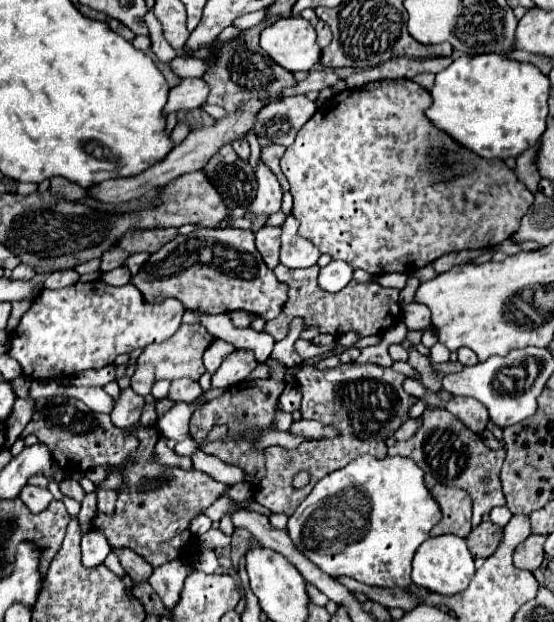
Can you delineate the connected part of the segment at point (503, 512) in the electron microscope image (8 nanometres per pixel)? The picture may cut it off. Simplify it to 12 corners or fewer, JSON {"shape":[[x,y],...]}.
{"shape":[[506,506],[494,508],[490,520],[500,526],[508,524],[512,514]]}

